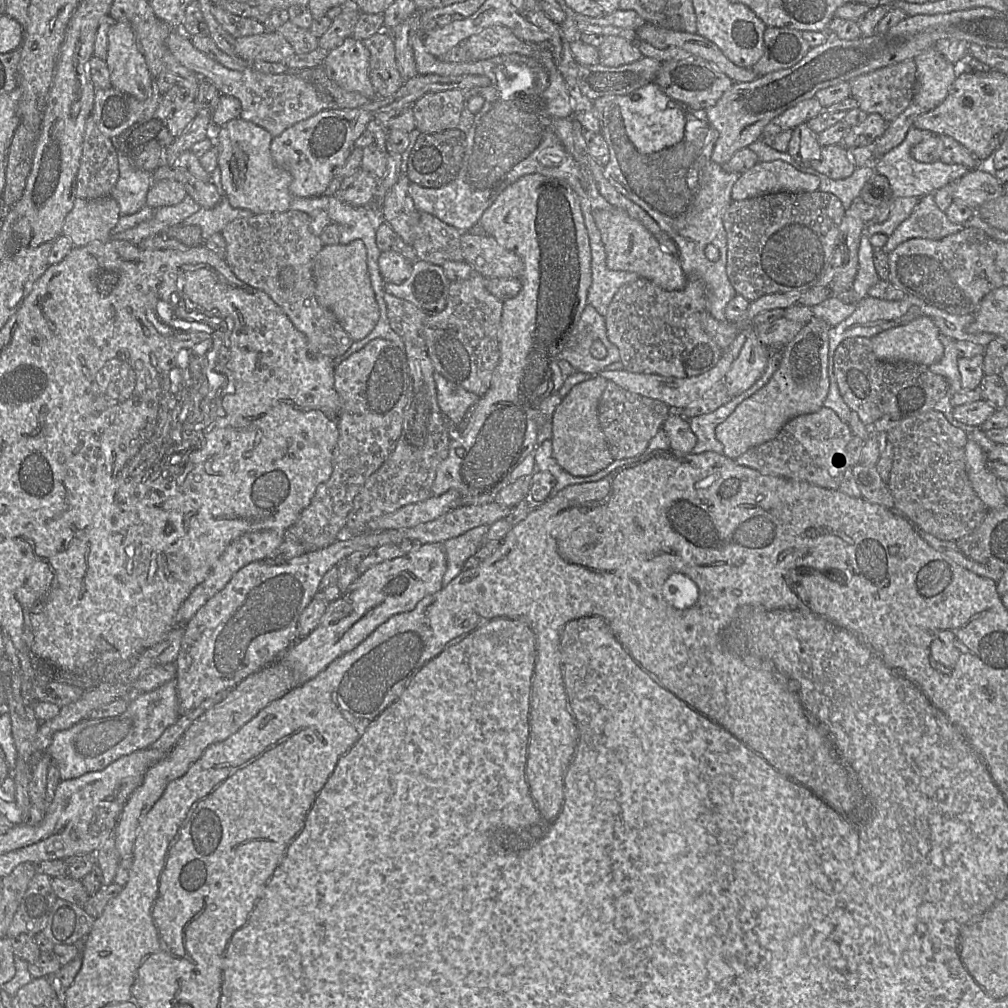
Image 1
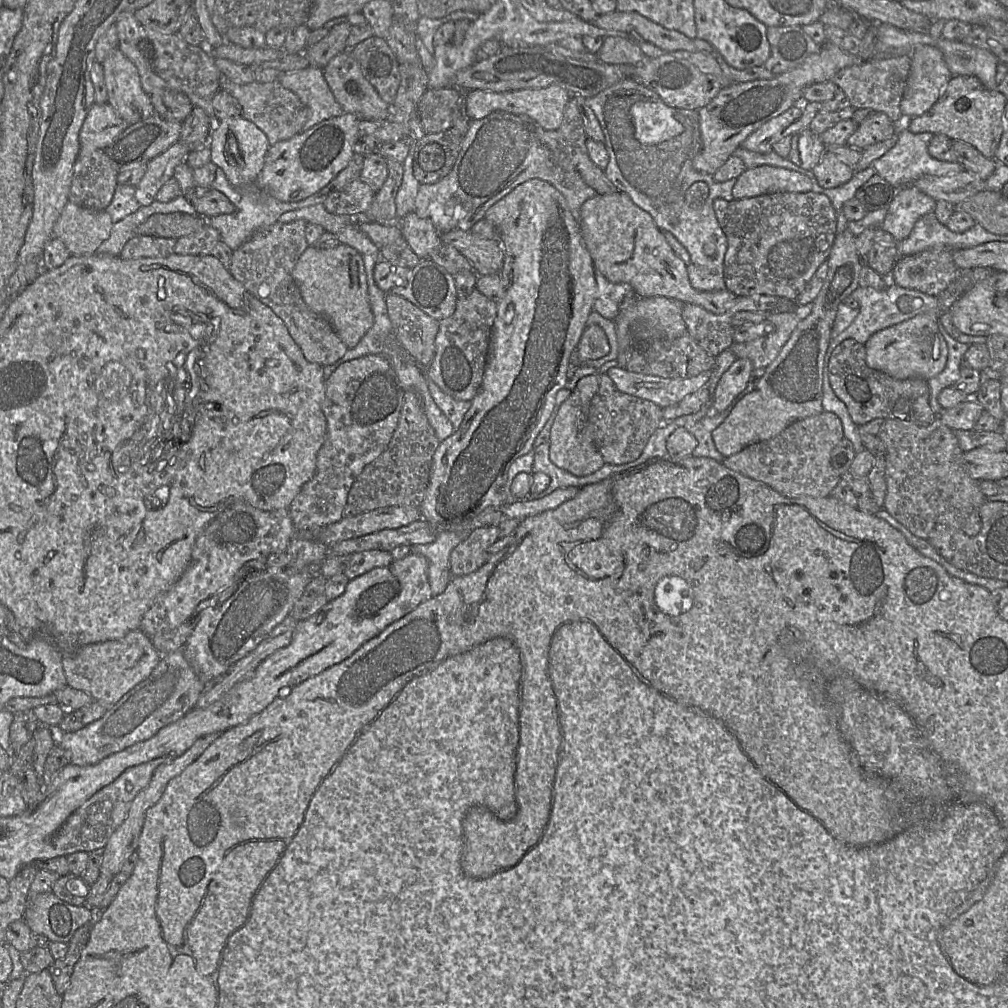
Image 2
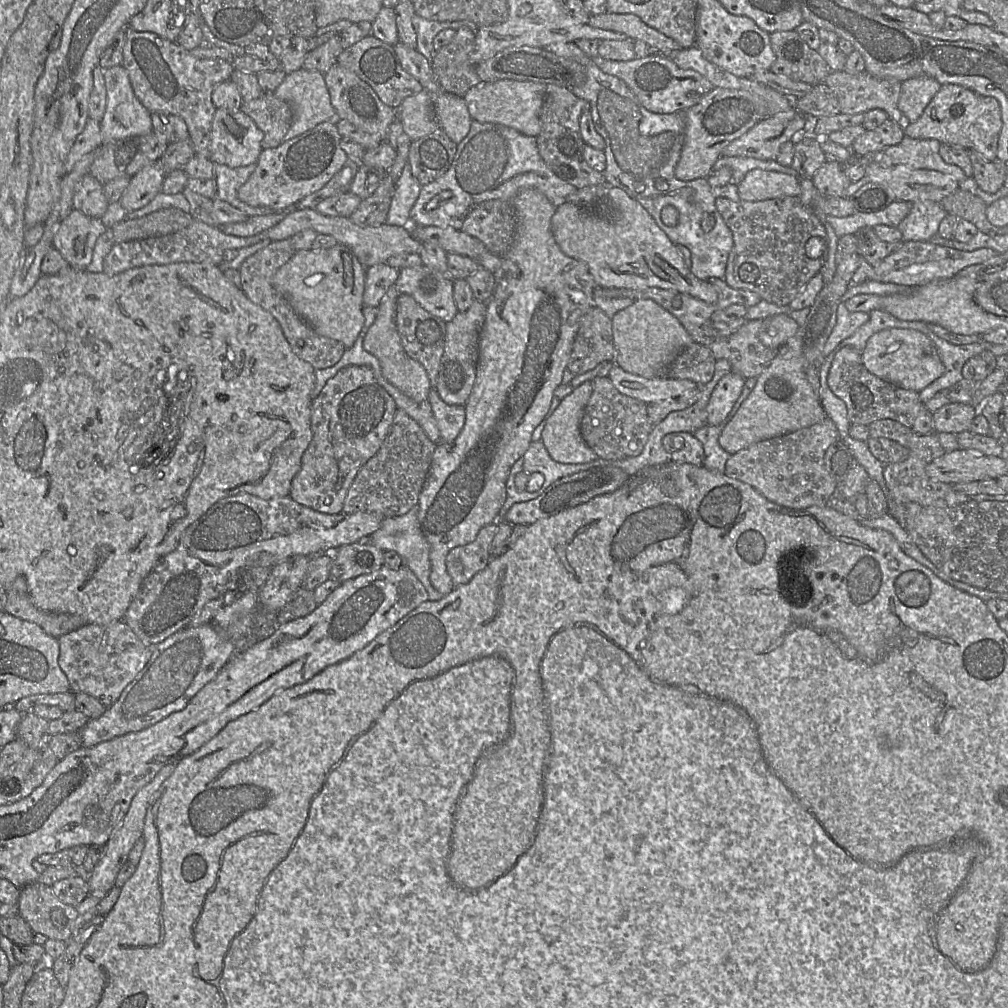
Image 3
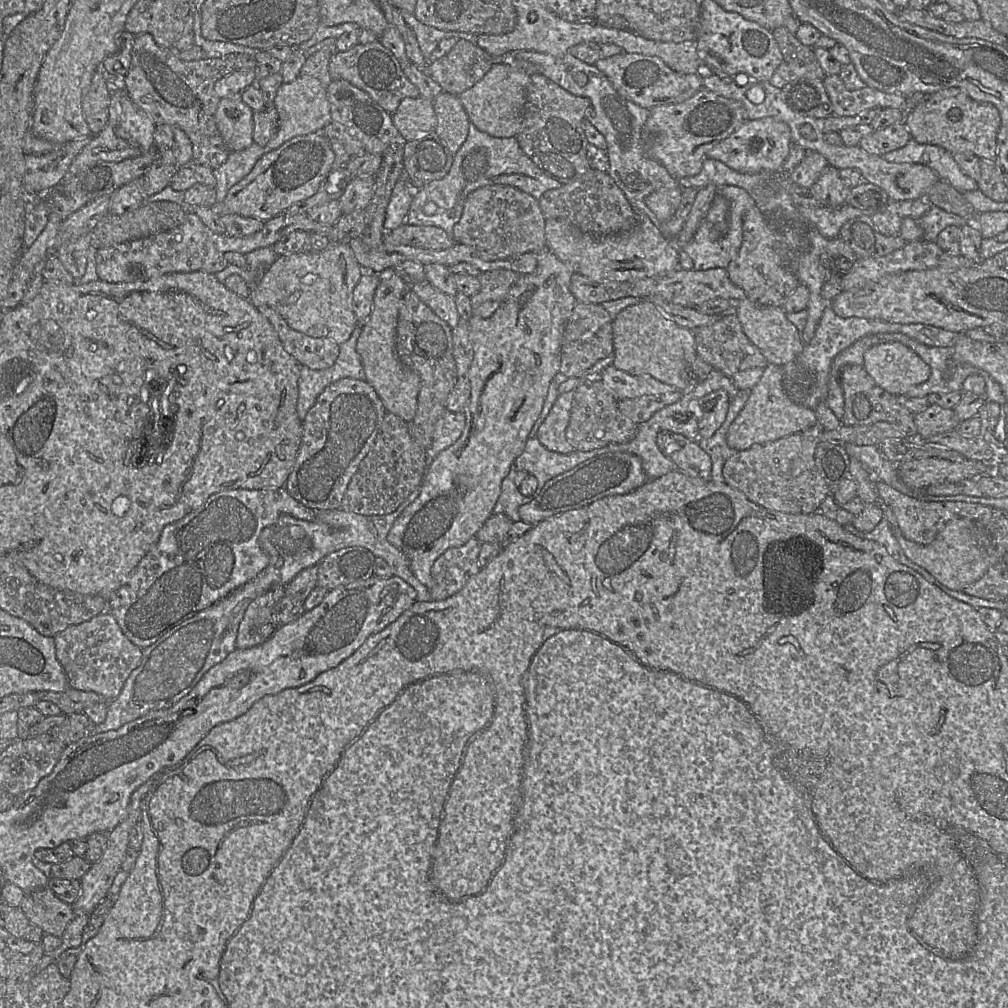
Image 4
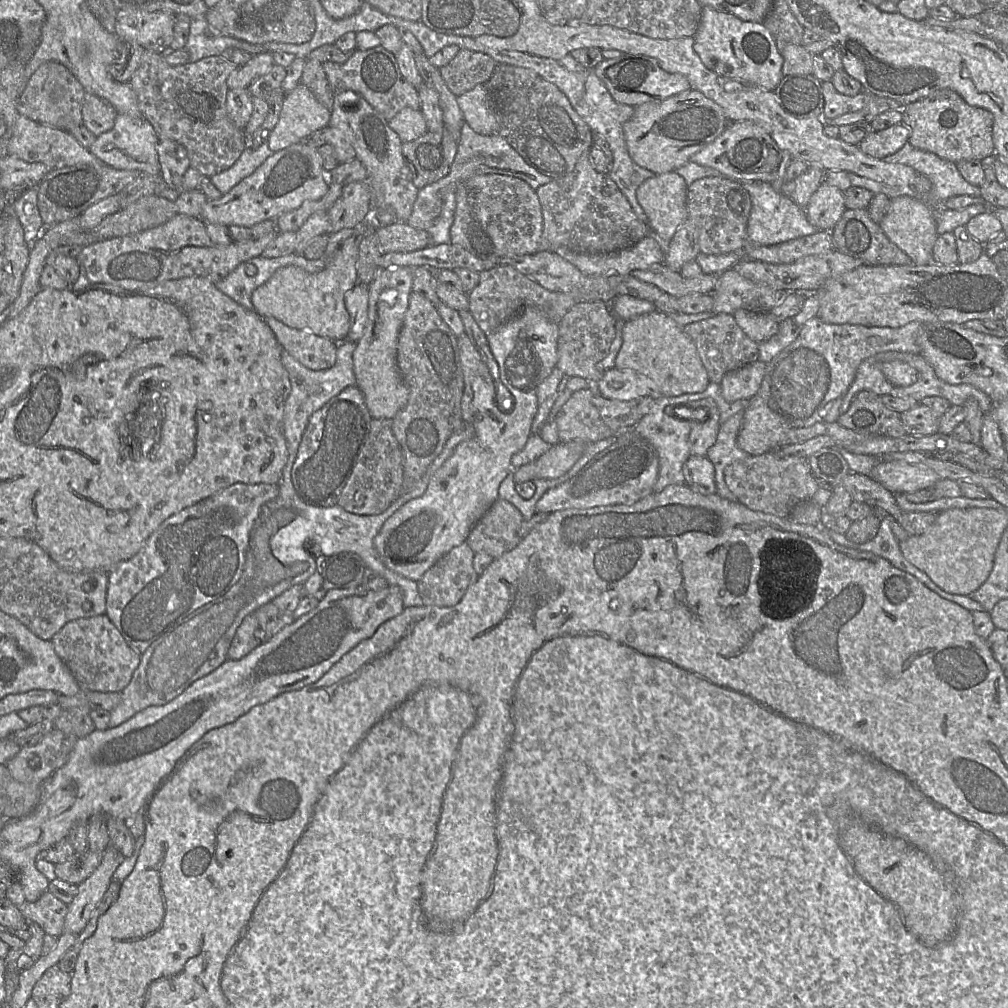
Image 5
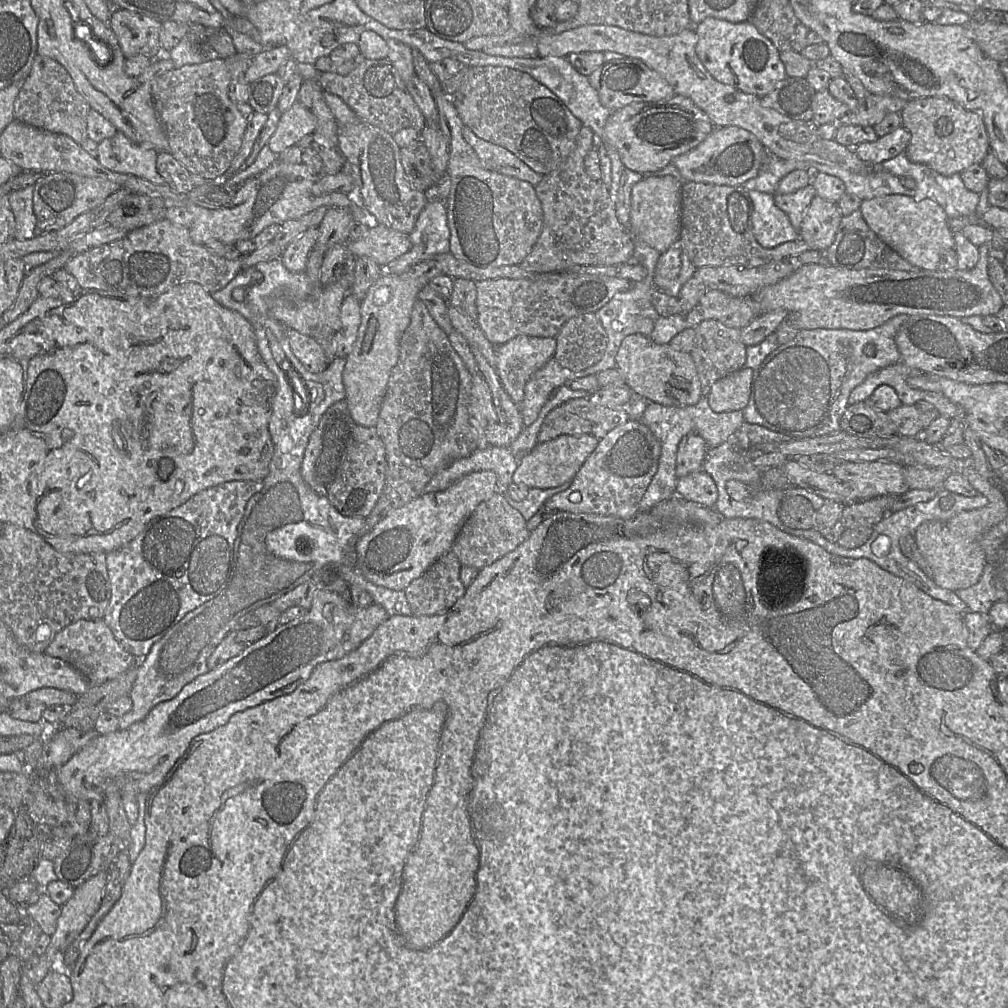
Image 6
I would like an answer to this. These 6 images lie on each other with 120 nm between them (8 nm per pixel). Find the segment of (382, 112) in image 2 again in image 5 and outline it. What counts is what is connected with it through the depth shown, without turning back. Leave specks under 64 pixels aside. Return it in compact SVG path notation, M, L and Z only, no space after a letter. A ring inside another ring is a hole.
M344 90L334 93L333 106L328 126L338 129L351 143L358 159L366 168L367 180L371 196L371 215L373 210L392 209L396 222L407 223L412 214L413 205L417 199L419 189L412 182L412 175L402 154L402 141L389 127L388 121L377 112L361 95Z

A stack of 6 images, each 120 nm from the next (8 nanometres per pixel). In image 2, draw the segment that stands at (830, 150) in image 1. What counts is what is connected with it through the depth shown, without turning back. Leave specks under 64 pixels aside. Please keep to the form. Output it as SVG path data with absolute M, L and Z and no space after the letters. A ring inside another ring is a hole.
M825 151L820 162L813 168L818 184L826 189L841 186L853 177L855 170L835 154Z

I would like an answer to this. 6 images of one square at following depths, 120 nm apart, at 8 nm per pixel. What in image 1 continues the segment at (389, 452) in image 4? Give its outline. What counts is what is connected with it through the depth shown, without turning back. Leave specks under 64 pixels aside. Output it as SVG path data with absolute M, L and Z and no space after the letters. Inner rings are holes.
M403 342L409 367L409 387L401 434L387 459L366 480L354 498L346 519L346 531L349 535L369 533L366 532L366 526L373 518L429 498L436 470L449 453L452 439L448 427L449 421L437 403L433 364L426 348Z

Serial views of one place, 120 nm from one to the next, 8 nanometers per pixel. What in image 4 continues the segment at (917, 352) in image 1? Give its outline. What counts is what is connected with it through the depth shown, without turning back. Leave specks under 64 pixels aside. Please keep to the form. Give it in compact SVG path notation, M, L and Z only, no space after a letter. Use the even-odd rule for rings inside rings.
M882 342L869 348L862 367L878 386L895 396L905 395L931 375L930 367L899 342Z

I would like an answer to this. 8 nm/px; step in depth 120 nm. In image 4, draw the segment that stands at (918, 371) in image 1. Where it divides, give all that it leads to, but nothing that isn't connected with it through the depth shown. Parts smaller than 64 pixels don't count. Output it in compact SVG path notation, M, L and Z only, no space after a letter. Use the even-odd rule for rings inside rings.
M845 366L841 373L840 382L844 397L844 415L841 419L841 425L860 427L877 422L888 422L908 437L917 434L914 414L901 405L895 395L878 386L862 366Z

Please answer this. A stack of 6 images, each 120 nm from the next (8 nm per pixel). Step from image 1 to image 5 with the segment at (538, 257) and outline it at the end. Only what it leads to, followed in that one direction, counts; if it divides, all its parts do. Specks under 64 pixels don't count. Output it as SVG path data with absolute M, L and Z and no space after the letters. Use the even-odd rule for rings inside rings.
M526 308L515 318L486 334L490 350L498 364L500 381L513 397L513 409L502 412L496 402L496 386L490 375L487 379L476 377L471 388L472 426L474 437L457 445L453 454L431 476L423 495L400 507L382 525L374 538L374 546L382 563L395 573L419 581L426 571L455 546L464 542L473 526L499 498L501 482L511 471L512 456L522 450L531 434L531 425L537 413L537 386L546 379L558 362L559 324L551 322L536 308Z

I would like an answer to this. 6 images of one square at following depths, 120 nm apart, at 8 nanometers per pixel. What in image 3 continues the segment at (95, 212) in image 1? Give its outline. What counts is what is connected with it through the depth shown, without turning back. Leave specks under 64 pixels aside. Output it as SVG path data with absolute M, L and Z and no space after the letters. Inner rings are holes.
M73 209L60 224L53 246L70 267L86 270L92 261L96 241L106 230L101 218L89 217Z

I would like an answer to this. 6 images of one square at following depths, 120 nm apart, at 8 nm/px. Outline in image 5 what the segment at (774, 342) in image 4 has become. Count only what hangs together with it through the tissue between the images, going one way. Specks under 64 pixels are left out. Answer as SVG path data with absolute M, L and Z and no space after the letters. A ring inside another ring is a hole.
M738 309L733 313L737 325L754 342L761 343L778 332L779 322L769 313Z

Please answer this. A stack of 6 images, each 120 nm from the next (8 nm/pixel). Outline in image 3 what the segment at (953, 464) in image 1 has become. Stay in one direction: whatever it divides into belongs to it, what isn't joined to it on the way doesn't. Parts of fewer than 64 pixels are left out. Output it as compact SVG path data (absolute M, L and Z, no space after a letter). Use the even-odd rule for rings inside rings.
M882 419L868 425L869 437L887 438L898 442L909 449L909 456L903 462L884 466L883 477L888 490L888 511L897 523L905 530L906 518L905 507L908 503L914 502L923 507L949 508L970 500L970 497L953 489L953 484L937 482L926 474L926 467L934 459L944 455L946 451L941 446L937 432L929 435L920 435L899 422L891 419Z

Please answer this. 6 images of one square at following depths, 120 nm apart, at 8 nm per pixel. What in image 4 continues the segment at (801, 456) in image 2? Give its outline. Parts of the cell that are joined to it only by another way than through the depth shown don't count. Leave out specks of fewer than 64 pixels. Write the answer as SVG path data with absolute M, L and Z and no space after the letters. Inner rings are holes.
M816 424L776 441L755 444L747 450L737 451L723 466L725 484L767 509L791 514L817 512L831 491L815 463L815 450L823 431L822 426Z

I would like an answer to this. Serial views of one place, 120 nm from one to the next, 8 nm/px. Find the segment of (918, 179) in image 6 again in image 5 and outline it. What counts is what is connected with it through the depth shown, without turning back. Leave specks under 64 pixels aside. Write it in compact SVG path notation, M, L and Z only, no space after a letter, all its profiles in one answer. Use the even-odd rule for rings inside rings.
M907 142L899 151L883 159L888 163L900 163L912 167L918 174L924 175L932 183L927 204L933 209L942 207L949 198L969 195L981 195L980 187L967 182L960 174L955 163L938 155L920 150Z

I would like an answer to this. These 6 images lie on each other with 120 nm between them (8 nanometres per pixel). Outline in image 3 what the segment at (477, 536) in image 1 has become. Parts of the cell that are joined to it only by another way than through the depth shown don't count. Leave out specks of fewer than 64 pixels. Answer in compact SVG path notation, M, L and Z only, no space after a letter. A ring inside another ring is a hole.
M416 504L406 514L398 517L386 517L381 522L381 526L378 530L372 533L368 539L369 543L381 551L394 551L402 559L402 565L409 568L416 578L421 582L425 588L428 600L437 601L443 597L432 586L430 581L431 562L430 562L430 545L422 531L418 522L419 507Z

